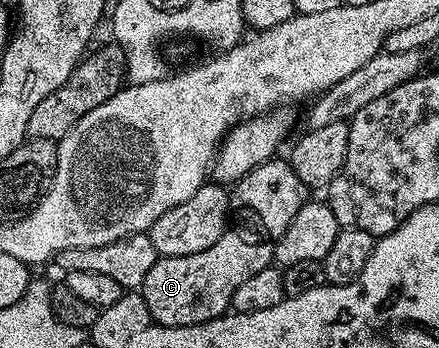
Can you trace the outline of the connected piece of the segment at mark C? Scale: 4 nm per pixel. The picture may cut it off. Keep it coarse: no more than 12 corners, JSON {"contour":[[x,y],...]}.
{"contour":[[232,233],[161,257],[141,288],[161,327],[192,327],[231,307],[275,248]]}

